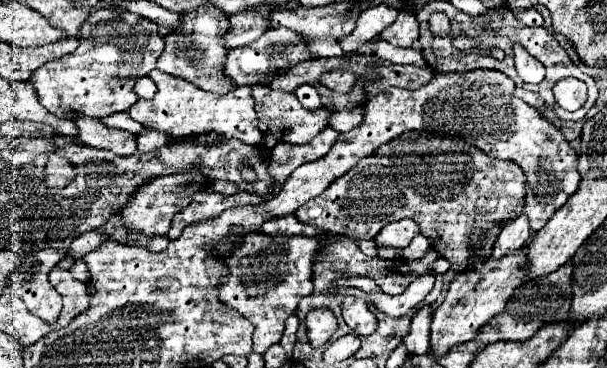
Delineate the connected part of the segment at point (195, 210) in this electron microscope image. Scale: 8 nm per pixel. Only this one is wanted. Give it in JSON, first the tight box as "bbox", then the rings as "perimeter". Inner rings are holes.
{"bbox":[167,189,265,241],"perimeter":[[[203,189],[201,193],[195,193],[193,195],[193,201],[189,203],[187,209],[183,209],[181,213],[177,213],[177,217],[173,217],[171,229],[169,229],[167,237],[171,241],[175,241],[189,223],[217,217],[221,211],[225,211],[229,207],[237,207],[237,205],[259,205],[263,201],[265,201],[263,197],[257,197],[253,193],[239,191],[235,195],[225,197],[225,195],[219,195],[219,193],[211,191],[211,189]]]}

